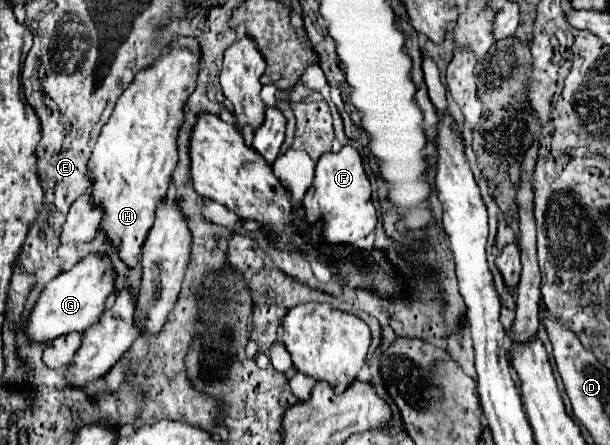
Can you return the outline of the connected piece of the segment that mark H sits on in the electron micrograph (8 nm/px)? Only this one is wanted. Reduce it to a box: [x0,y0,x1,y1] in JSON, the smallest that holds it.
[62,37,200,267]

